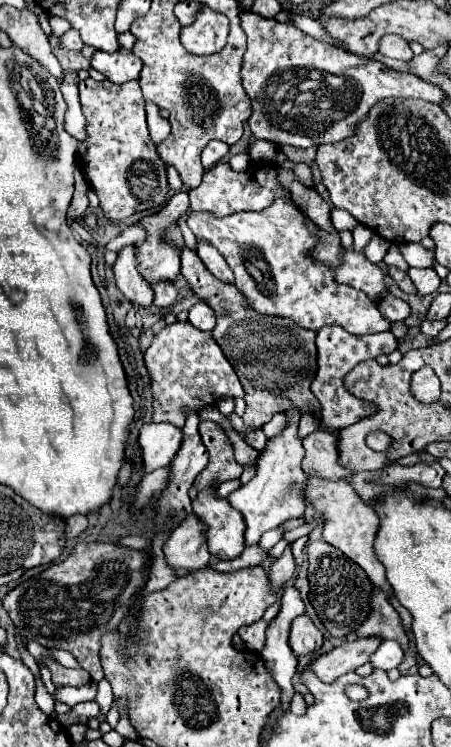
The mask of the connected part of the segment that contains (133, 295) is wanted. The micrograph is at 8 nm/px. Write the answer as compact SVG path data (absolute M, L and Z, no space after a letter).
M130 246L118 252L118 260L114 264L114 276L116 276L116 286L126 296L128 302L132 302L138 308L150 308L154 292L146 284L146 280L138 274L134 262L134 250Z

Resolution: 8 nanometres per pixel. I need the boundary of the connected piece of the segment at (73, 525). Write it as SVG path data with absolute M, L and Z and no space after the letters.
M74 514L66 520L66 536L68 538L76 538L78 534L82 534L88 528L88 516L86 514Z

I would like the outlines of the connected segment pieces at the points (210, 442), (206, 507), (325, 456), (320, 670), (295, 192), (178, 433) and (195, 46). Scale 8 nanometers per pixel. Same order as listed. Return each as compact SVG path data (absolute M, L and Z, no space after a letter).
M202 420L200 436L210 454L210 460L202 474L194 480L194 488L214 488L222 482L238 480L242 474L242 466L238 466L238 462L234 460L234 449L224 430L214 421Z
M202 490L192 500L192 510L206 524L206 544L212 556L234 560L242 554L246 524L228 500L216 498L212 490Z
M324 430L312 432L310 436L304 438L304 450L306 450L306 456L302 462L304 472L316 472L318 476L328 478L328 480L352 478L352 474L338 464L338 450L336 450L334 434L328 434Z
M358 638L356 642L344 642L330 652L318 656L308 668L326 684L338 680L346 672L354 672L358 666L366 664L370 654L380 646L380 638Z
M280 170L280 172L278 172L278 182L280 182L280 184L286 188L286 192L292 196L294 204L296 204L310 220L314 220L316 226L320 226L322 230L328 230L328 232L336 232L336 230L332 228L332 224L330 224L330 204L324 202L314 188L302 184L302 182L294 176L294 172L290 172L290 170Z
M168 422L144 424L138 436L144 474L170 466L174 454L180 448L180 440L182 440L182 430Z
M202 4L192 24L182 26L180 42L192 54L214 54L222 50L230 32L228 18Z

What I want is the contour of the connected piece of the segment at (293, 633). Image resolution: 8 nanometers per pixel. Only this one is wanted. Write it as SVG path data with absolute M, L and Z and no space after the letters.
M302 614L292 622L288 642L290 642L290 648L296 656L306 656L306 654L318 652L322 648L324 636L314 626L314 622L306 614Z

